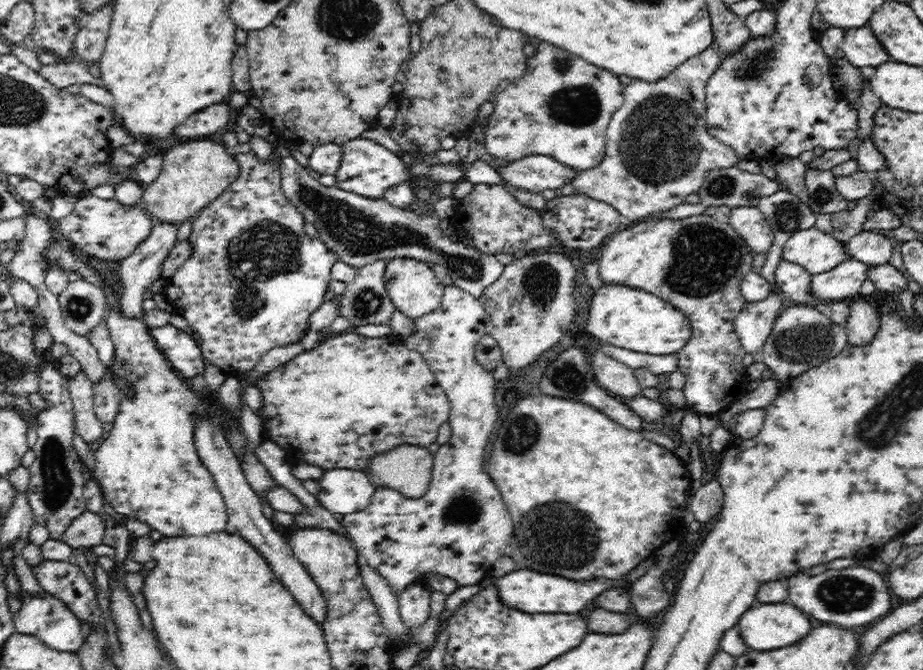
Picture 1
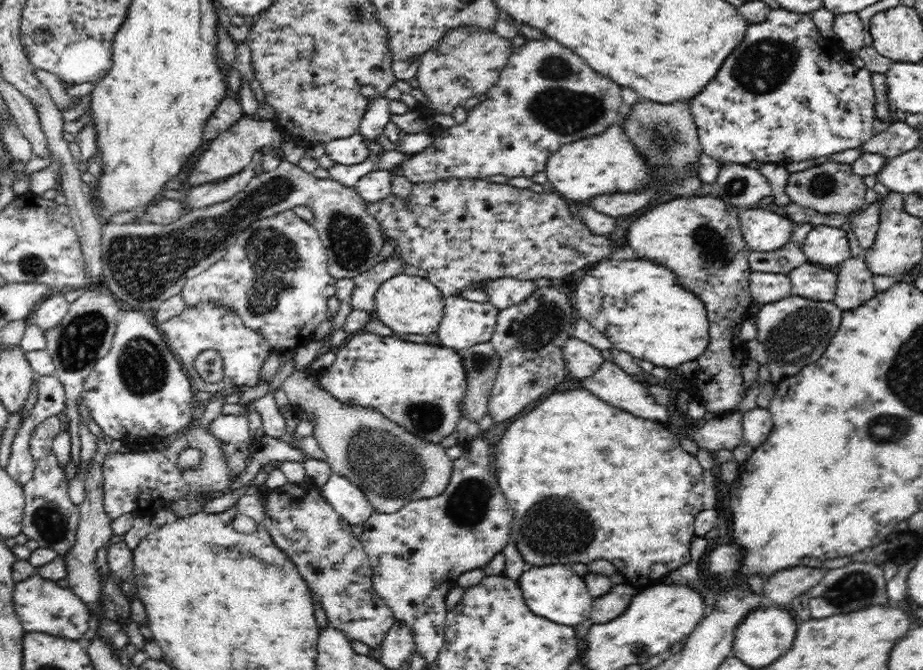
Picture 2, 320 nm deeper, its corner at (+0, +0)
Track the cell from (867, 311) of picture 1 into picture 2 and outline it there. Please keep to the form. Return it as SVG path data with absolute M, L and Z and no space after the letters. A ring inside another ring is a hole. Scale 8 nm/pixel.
M847 258L836 270L837 290L832 301L842 312L860 306L877 294L872 282L874 274L869 272L864 260Z

